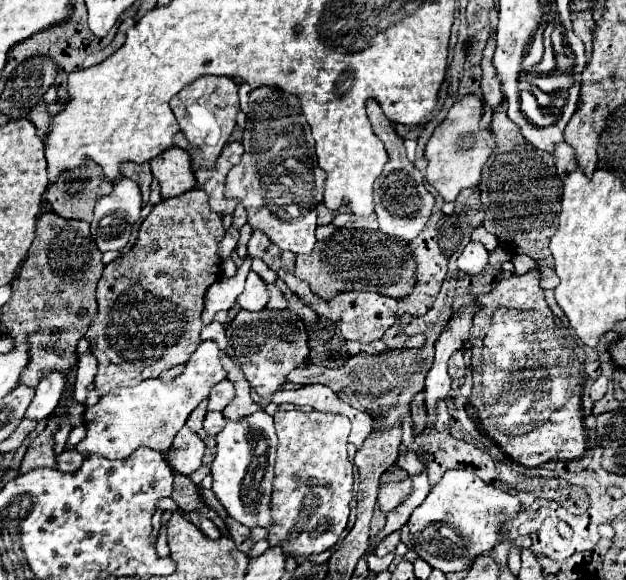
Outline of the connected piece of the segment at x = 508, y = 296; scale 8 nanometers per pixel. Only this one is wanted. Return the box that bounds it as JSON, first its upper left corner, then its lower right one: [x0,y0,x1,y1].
[464,271,553,346]

